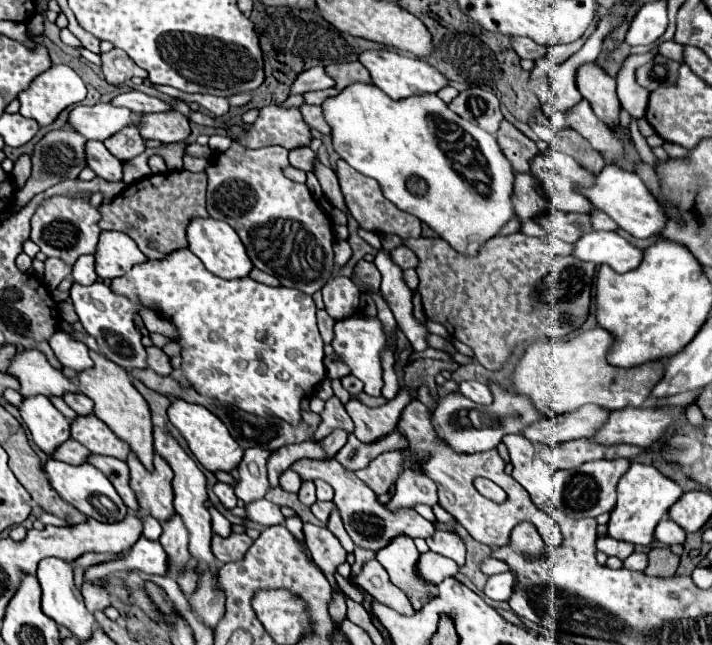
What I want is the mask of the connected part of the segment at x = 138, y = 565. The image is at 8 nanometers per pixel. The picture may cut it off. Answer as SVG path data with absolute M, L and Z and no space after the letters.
M141 537L133 547L131 553L121 555L119 559L93 565L85 571L85 579L89 581L91 577L109 577L113 571L127 571L127 569L139 569L151 575L167 575L169 571L169 559L159 541L149 541Z

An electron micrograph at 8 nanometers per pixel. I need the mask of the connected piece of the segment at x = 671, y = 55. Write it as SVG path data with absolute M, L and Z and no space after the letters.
M665 41L659 45L659 53L665 55L667 59L675 59L677 63L685 63L683 59L683 45L675 43L675 41Z

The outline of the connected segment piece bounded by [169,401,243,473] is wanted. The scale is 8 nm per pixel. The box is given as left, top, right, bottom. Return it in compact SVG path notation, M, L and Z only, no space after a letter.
M173 401L169 407L169 419L181 431L191 453L207 471L231 473L241 463L243 449L237 445L237 441L231 437L231 433L227 433L227 427L211 411L203 409L201 405L191 405L187 401Z

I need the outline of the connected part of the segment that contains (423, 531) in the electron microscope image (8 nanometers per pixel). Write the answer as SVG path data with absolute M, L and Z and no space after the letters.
M303 459L303 461L297 461L291 469L297 471L303 481L323 479L323 481L327 481L335 489L333 503L339 509L341 521L345 525L345 531L349 533L349 537L353 539L353 543L357 547L379 551L385 545L389 545L391 539L395 539L399 535L405 535L405 537L411 537L411 539L415 539L415 537L429 539L435 533L435 525L431 521L423 519L417 511L407 509L407 507L391 511L391 509L387 509L385 503L379 503L375 491L369 489L353 471L347 471L339 461L311 461L311 459Z

